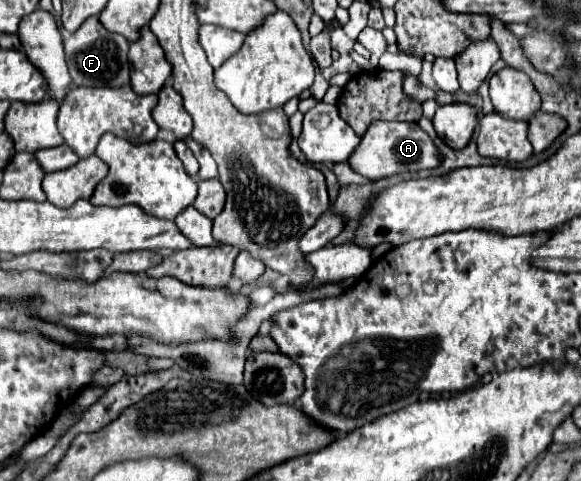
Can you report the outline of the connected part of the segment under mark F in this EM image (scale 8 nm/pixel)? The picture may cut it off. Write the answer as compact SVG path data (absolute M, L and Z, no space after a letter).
M98 17L86 19L82 27L64 41L64 45L66 45L66 57L68 57L68 67L70 67L74 85L122 87L130 81L128 41L122 35L104 29Z

